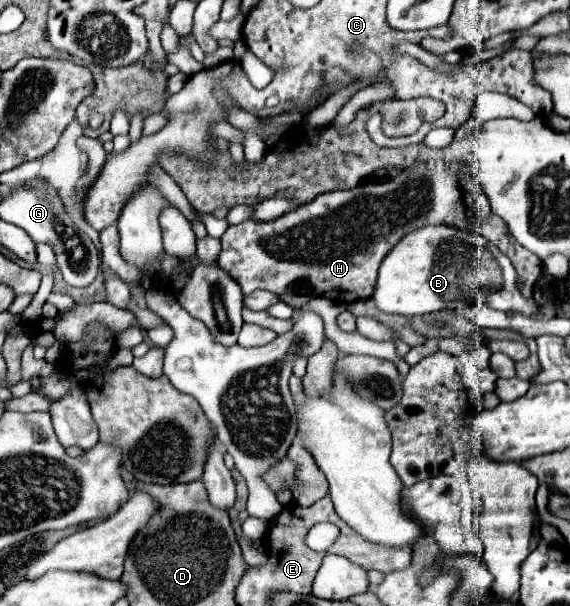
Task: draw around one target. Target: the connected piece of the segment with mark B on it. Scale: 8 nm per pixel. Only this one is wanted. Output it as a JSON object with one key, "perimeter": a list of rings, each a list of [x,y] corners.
{"perimeter":[[[448,225],[422,227],[396,243],[380,265],[374,301],[380,311],[406,317],[426,315],[406,311],[434,313],[442,309],[466,309],[480,301],[486,301],[498,311],[514,311],[524,317],[536,317],[540,313],[540,307],[520,293],[514,265],[496,245],[480,233]]]}

